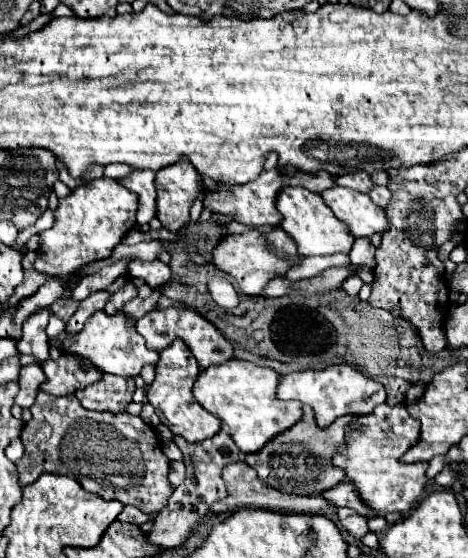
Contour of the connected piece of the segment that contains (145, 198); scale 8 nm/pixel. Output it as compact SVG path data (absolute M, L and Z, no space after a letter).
M133 170L125 178L119 178L127 190L137 192L139 196L139 210L137 210L137 224L147 224L155 218L155 172L151 170Z

